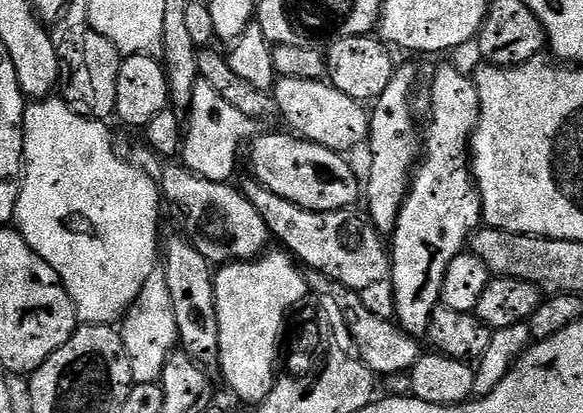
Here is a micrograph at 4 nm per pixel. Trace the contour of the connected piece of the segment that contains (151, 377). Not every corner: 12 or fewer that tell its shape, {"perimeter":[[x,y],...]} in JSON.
{"perimeter":[[163,268],[118,332],[133,382],[157,384],[178,345]]}

